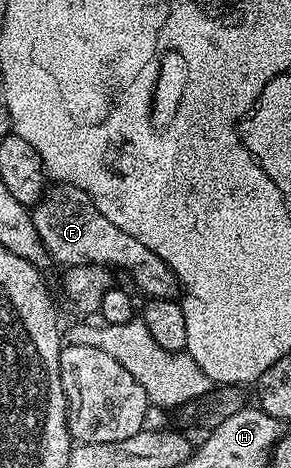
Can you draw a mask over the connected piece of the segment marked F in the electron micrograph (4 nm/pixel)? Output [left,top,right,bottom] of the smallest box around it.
[31,183,181,298]

